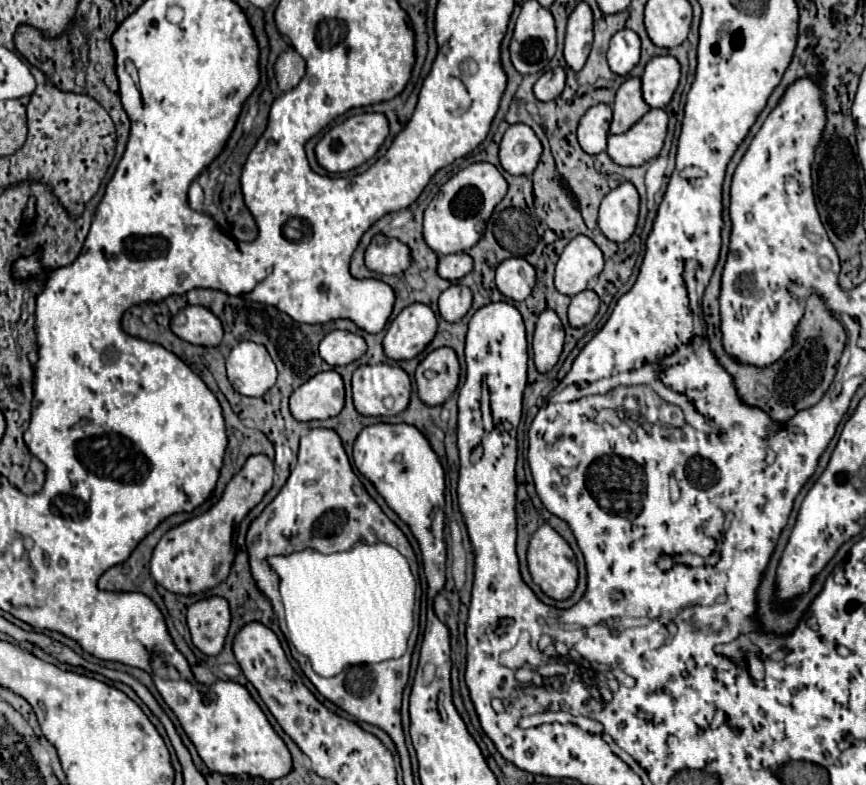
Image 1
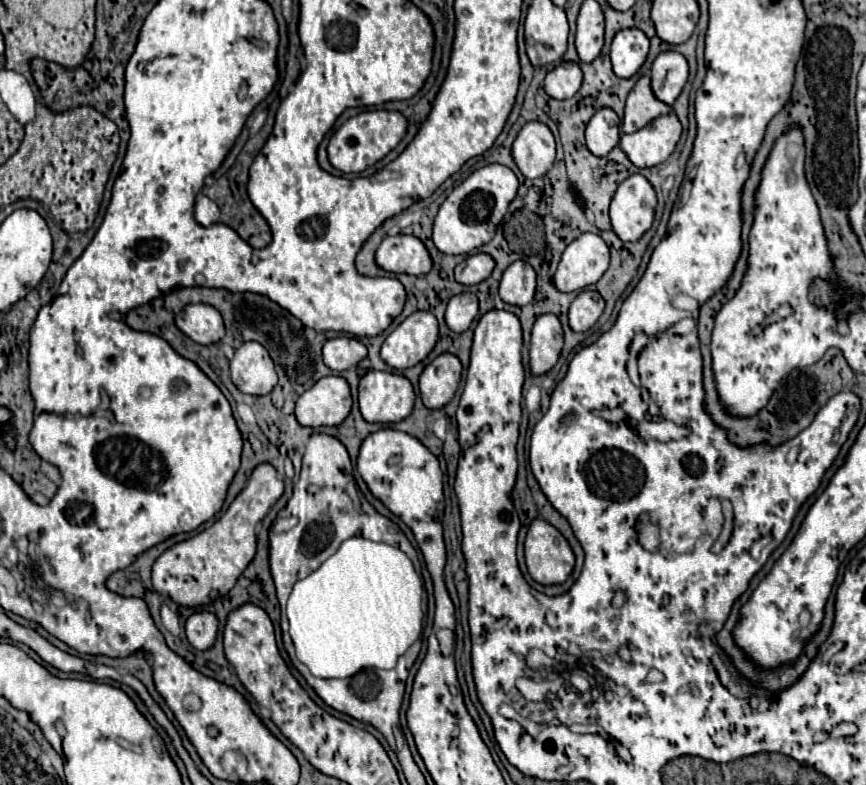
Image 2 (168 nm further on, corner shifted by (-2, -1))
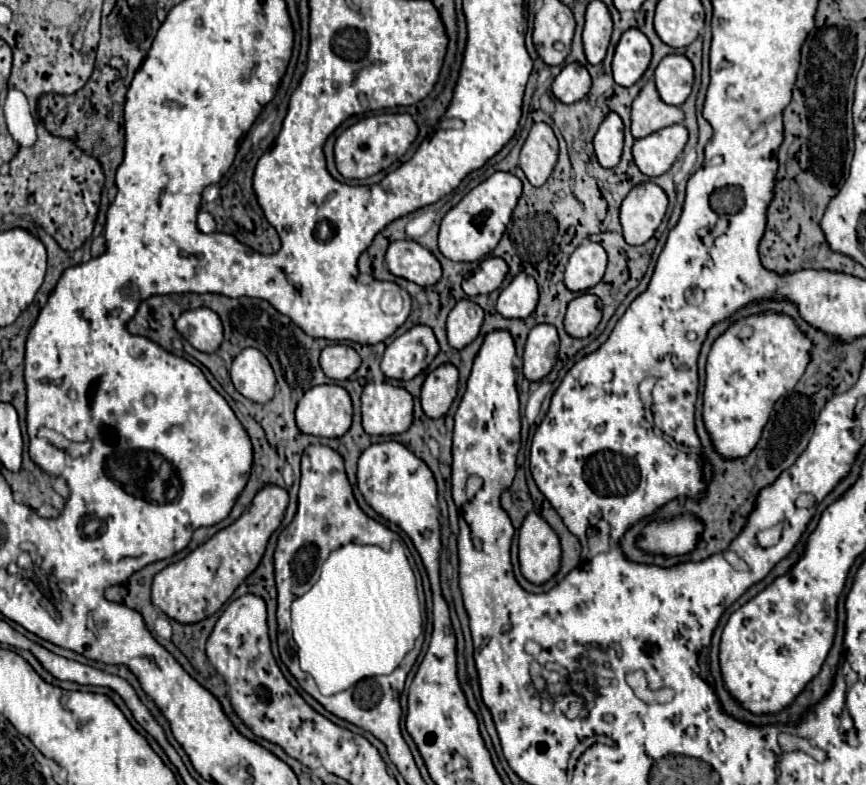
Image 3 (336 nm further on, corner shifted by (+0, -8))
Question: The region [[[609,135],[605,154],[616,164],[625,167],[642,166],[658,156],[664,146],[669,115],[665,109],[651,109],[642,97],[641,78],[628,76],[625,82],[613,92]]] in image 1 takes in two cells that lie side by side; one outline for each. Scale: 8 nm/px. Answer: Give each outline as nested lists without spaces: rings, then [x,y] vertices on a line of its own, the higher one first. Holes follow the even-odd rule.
[[[628,76],[625,82],[613,92],[609,135],[626,132],[635,122],[638,122],[651,108],[644,102],[641,89],[641,78]]]
[[[651,109],[626,132],[608,135],[605,154],[625,167],[642,166],[658,156],[664,146],[669,115],[665,109]]]

